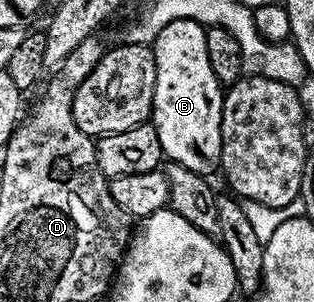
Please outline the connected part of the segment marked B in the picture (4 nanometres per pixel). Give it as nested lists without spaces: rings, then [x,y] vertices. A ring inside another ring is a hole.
[[[174,20],[155,35],[153,47],[157,78],[150,123],[157,130],[157,138],[161,138],[163,155],[168,161],[210,177],[211,171],[219,168],[221,158],[221,114],[225,88],[219,83],[217,74],[213,74],[213,66],[209,66],[209,50],[205,50],[206,37],[207,28],[195,20]]]

